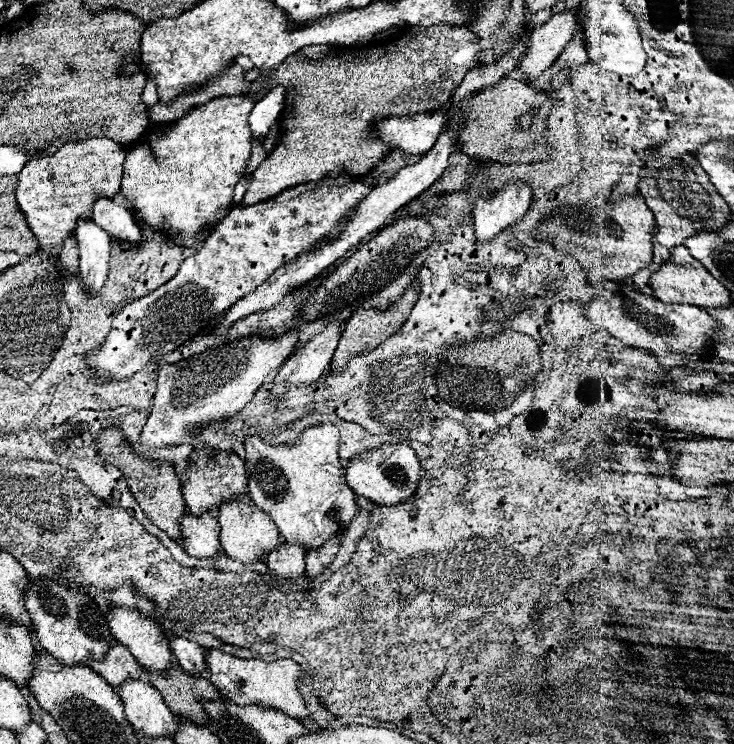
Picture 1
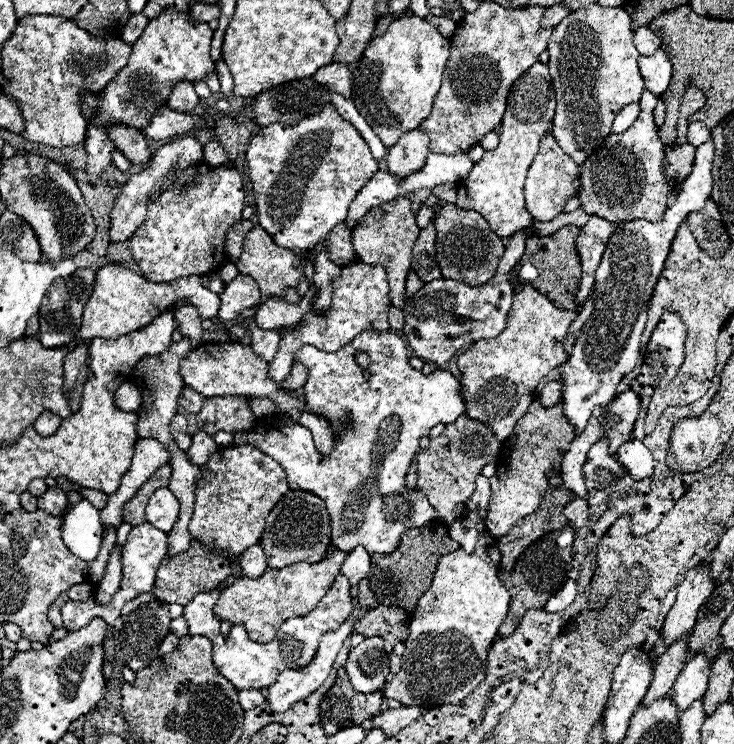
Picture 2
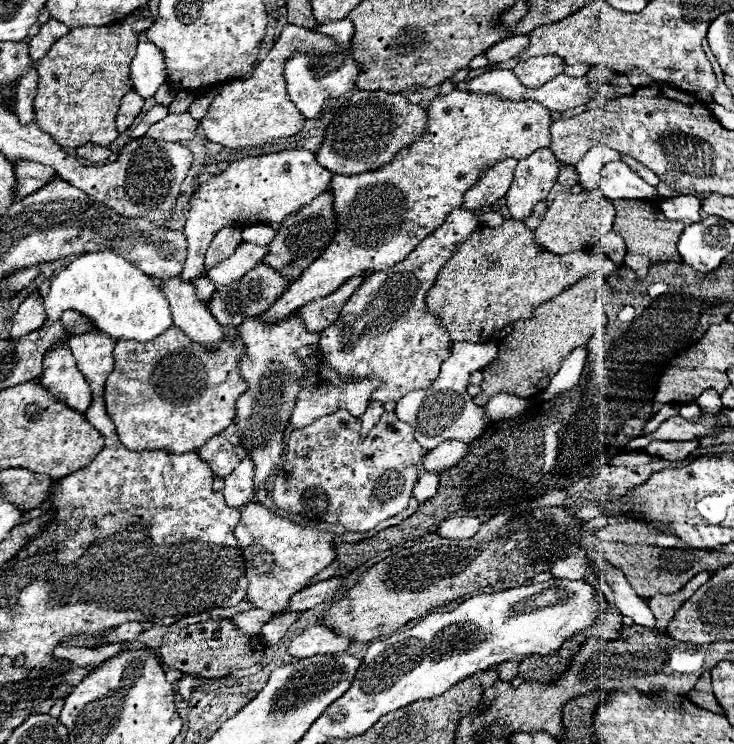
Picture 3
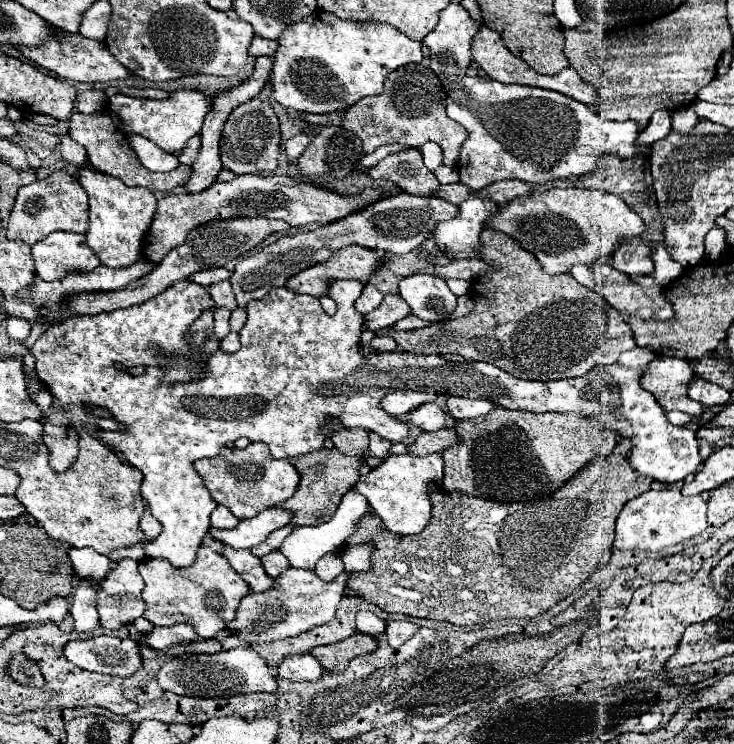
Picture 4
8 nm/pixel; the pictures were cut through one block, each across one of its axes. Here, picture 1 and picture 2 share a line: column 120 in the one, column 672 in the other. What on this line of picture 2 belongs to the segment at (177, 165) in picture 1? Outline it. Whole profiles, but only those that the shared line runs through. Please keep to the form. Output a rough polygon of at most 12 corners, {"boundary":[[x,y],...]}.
{"boundary":[[658,96],[582,164],[580,206],[608,222],[660,222],[674,188]]}

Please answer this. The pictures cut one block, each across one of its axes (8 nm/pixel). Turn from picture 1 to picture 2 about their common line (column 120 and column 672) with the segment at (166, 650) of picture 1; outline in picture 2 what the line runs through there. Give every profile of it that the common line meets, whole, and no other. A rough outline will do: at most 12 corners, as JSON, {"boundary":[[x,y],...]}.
{"boundary":[[708,564],[686,572],[660,638],[674,644],[692,632],[714,590]]}

